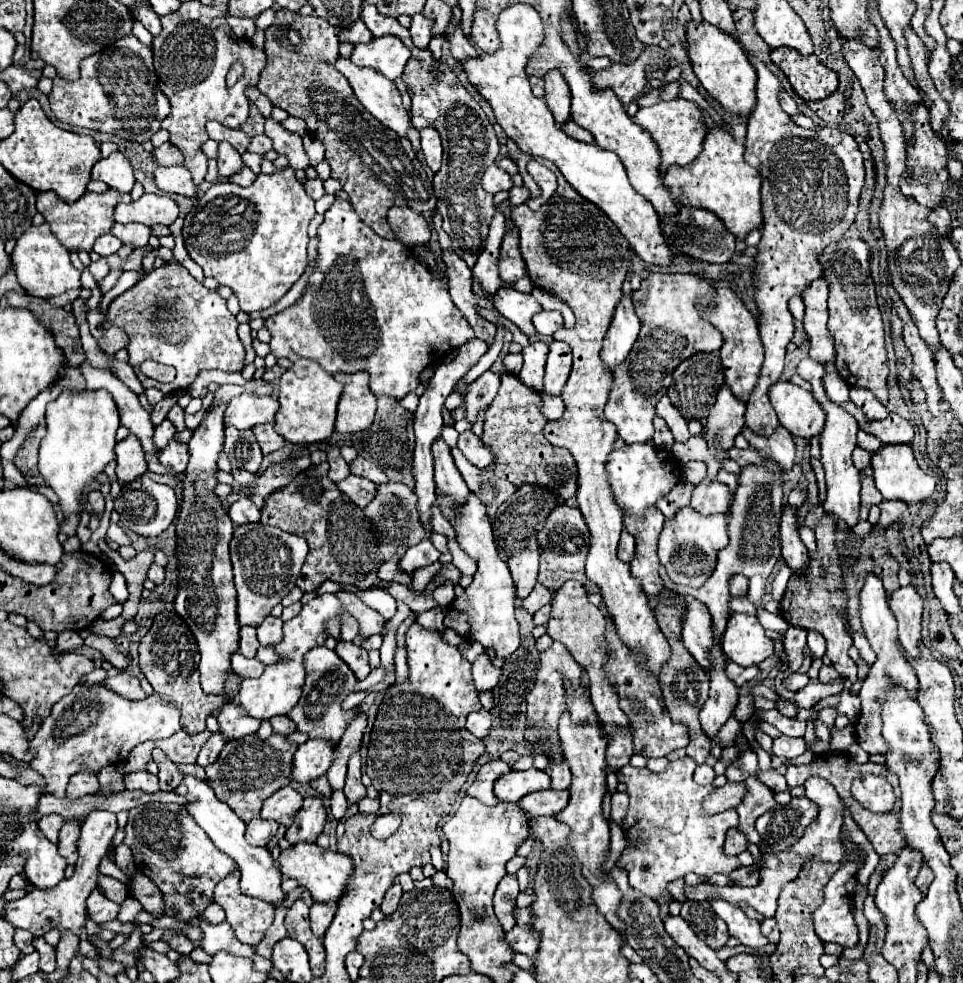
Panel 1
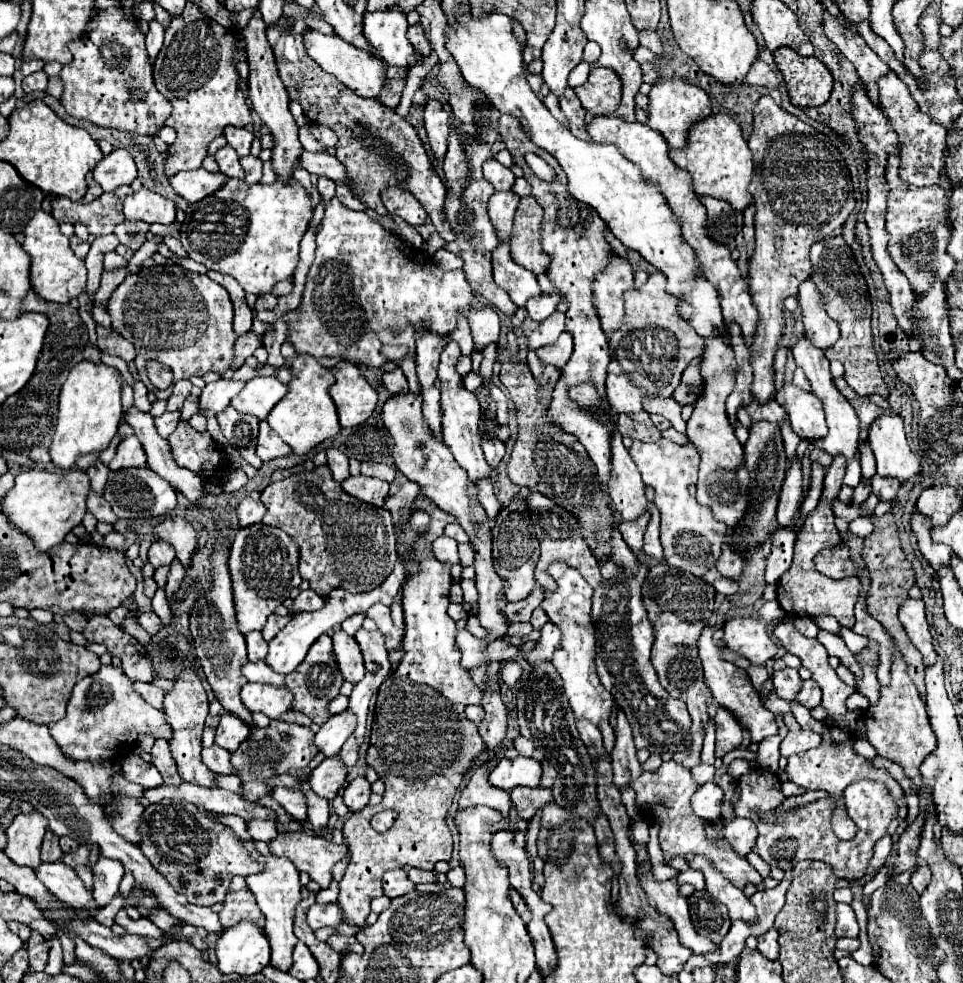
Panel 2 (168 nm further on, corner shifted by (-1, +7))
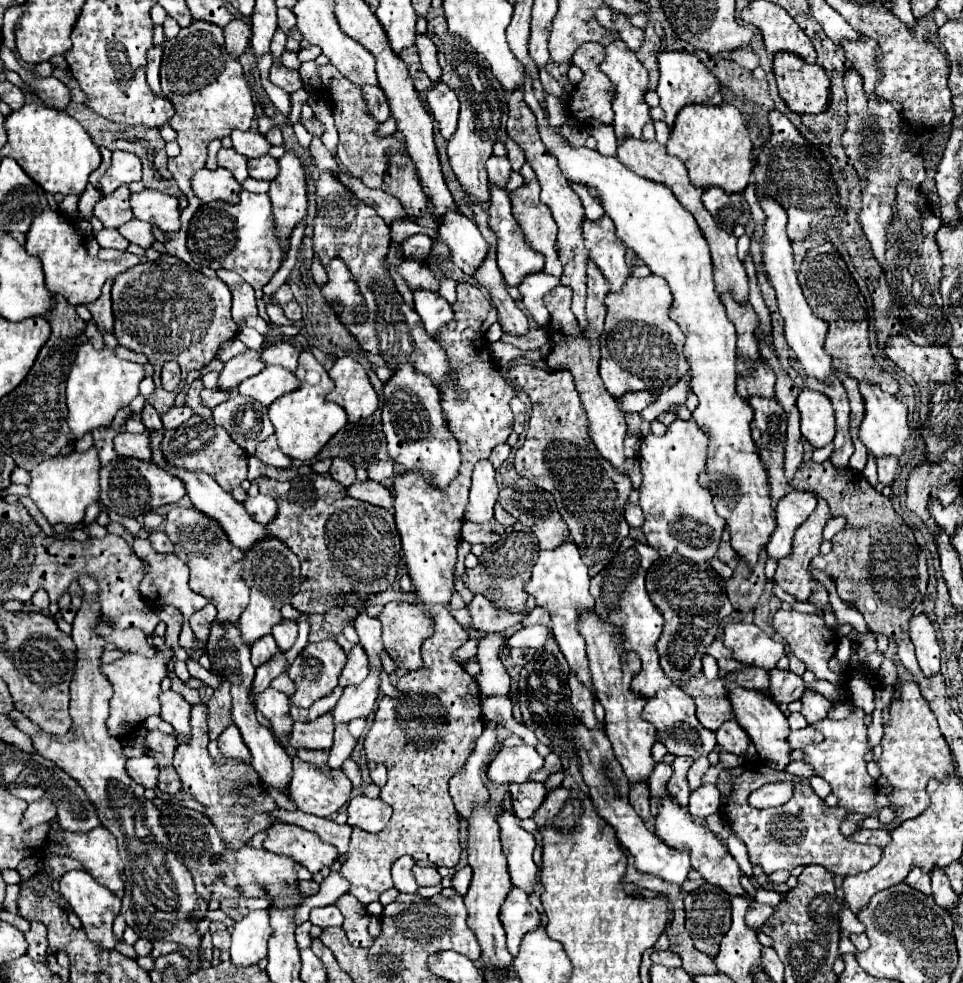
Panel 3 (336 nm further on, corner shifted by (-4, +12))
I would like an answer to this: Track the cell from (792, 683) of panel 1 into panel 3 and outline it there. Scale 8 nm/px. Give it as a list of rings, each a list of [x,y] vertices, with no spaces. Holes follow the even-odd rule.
[[[774,668],[770,670],[770,690],[768,694],[774,698],[776,704],[782,704],[782,702],[792,702],[792,700],[798,700],[802,698],[804,694],[804,680],[802,676],[790,672],[790,670],[780,670],[780,668]]]

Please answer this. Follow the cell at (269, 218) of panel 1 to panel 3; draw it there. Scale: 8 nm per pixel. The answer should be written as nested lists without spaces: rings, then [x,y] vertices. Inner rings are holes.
[[[240,190],[238,198],[236,204],[214,200],[198,208],[188,228],[188,250],[208,262],[216,260],[222,268],[238,272],[254,290],[262,290],[262,286],[278,272],[286,258],[286,250],[276,236],[270,194]]]

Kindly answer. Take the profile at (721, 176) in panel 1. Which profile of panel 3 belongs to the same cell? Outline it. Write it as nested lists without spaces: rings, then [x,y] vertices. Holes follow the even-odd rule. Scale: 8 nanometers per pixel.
[[[690,104],[680,110],[674,128],[670,132],[670,140],[666,144],[668,154],[682,158],[688,168],[690,180],[694,186],[708,190],[708,188],[722,188],[728,194],[744,192],[750,182],[752,174],[752,140],[744,122],[744,116],[738,108],[730,104],[722,106],[700,106]]]

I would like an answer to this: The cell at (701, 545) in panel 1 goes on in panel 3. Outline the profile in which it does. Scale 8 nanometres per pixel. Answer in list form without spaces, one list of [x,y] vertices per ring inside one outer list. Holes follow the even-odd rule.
[[[674,420],[664,436],[648,434],[642,438],[638,452],[644,476],[640,508],[644,510],[646,522],[642,532],[662,558],[680,554],[696,562],[708,562],[718,552],[726,522],[716,514],[710,492],[698,484],[698,476],[706,464],[706,448],[708,440],[694,420]]]

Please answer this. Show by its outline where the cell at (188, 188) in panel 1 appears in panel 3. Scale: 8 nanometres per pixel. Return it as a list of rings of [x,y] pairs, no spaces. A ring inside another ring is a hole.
[[[200,168],[192,176],[192,190],[204,204],[212,200],[236,202],[236,192],[240,192],[240,184],[226,168]]]

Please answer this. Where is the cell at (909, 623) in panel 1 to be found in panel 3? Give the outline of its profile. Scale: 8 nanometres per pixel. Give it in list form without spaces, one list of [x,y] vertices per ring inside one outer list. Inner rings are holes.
[[[924,612],[910,618],[910,640],[916,648],[916,658],[924,676],[934,676],[936,672],[940,672],[940,646],[934,626]]]

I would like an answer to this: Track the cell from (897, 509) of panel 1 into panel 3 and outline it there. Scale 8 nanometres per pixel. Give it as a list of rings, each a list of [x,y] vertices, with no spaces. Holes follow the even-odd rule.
[[[888,456],[888,458],[876,458],[878,464],[878,480],[884,486],[890,486],[896,478],[896,470],[898,470],[898,458]]]

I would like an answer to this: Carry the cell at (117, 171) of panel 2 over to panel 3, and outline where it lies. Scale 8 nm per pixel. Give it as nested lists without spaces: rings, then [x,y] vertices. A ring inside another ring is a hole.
[[[114,150],[112,152],[112,166],[108,172],[100,178],[100,186],[104,194],[112,194],[118,186],[130,184],[142,178],[142,164],[140,158],[132,152]]]

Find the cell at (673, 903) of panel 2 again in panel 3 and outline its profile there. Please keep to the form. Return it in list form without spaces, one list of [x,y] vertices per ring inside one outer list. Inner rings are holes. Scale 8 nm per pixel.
[[[582,724],[576,728],[576,742],[580,744],[580,764],[582,764],[582,776],[590,788],[590,798],[596,806],[596,812],[616,830],[616,836],[624,848],[630,850],[630,854],[636,858],[636,870],[642,874],[652,874],[656,878],[662,878],[664,882],[684,886],[688,872],[692,870],[688,852],[678,852],[666,846],[658,836],[654,836],[650,830],[646,830],[640,816],[634,812],[632,804],[628,802],[628,778],[624,776],[620,762],[616,760],[612,752],[612,744],[606,738],[606,734],[600,732],[588,732]]]

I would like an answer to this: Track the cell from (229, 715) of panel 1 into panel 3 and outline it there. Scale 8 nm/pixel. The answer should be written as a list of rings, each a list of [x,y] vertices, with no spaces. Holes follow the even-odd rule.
[[[230,724],[218,738],[218,746],[224,756],[228,758],[240,758],[244,762],[250,762],[250,750],[242,740],[242,734],[234,724]]]

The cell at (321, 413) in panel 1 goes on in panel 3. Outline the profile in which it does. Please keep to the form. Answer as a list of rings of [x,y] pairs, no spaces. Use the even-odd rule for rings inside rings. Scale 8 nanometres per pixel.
[[[300,352],[296,376],[302,382],[300,388],[280,396],[274,404],[270,404],[268,416],[274,424],[280,450],[284,450],[290,458],[310,460],[322,450],[322,446],[338,430],[342,430],[346,426],[346,412],[338,404],[326,400],[326,394],[334,388],[334,382],[328,376],[326,368],[314,358],[312,352]]]

